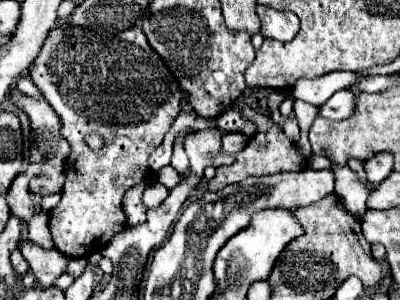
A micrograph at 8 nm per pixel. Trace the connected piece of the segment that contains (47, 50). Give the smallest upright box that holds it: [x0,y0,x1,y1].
[30,27,184,257]

